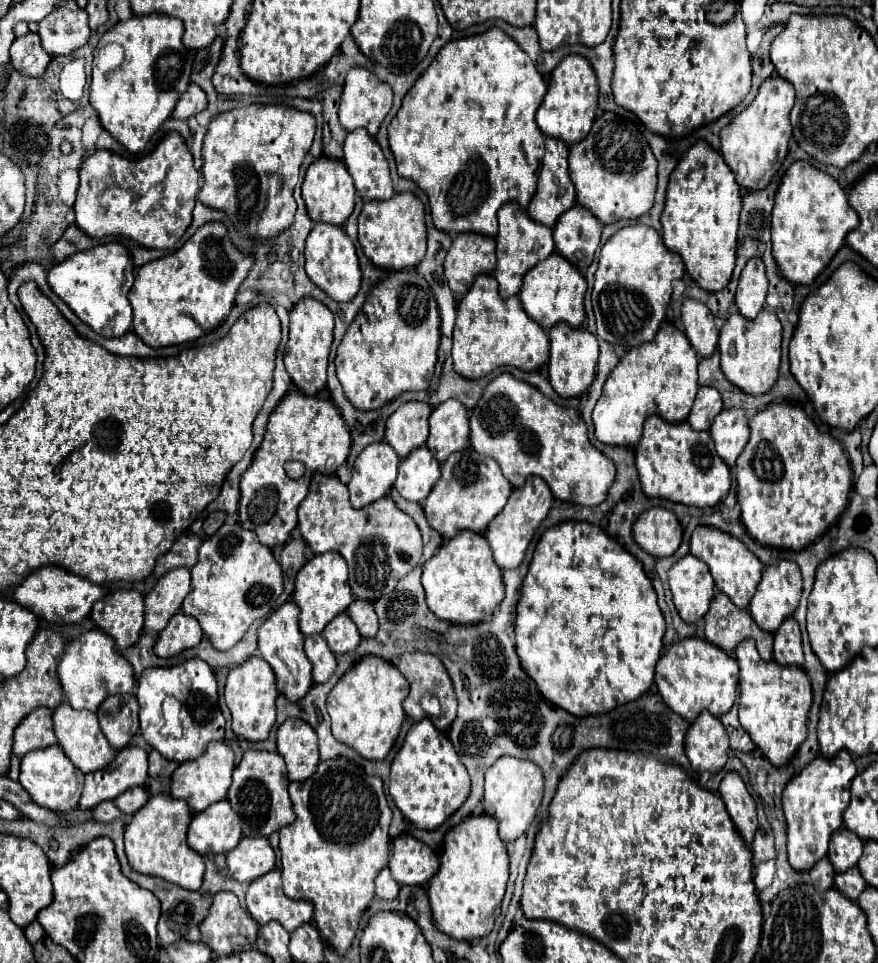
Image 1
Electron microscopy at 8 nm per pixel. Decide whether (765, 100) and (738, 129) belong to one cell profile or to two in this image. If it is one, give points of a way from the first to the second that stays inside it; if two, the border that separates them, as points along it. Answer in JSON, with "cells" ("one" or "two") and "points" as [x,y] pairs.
{"cells":"one","points":[[755,118]]}

